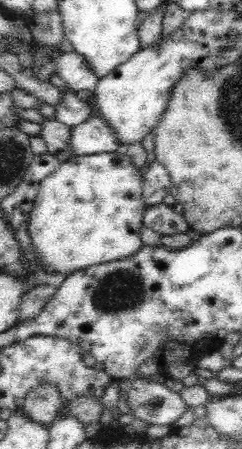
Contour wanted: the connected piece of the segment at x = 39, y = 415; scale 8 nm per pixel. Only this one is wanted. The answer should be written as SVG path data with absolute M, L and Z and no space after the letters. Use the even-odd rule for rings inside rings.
M38 386L26 396L25 403L19 412L33 424L47 427L56 420L62 410L61 397L53 386Z

